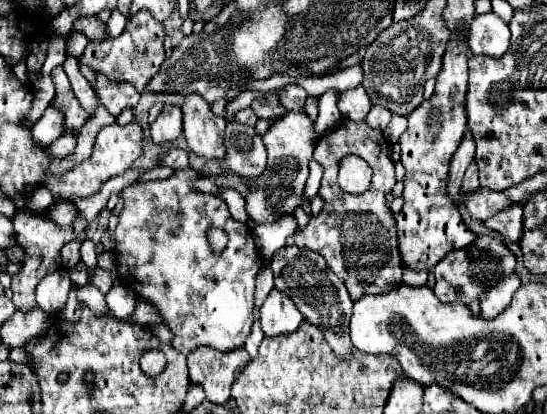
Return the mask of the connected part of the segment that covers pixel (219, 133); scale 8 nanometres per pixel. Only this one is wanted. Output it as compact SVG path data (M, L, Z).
M189 94L181 106L183 110L183 134L191 152L205 158L221 160L225 156L223 132L225 118L211 112L209 104L199 94Z

